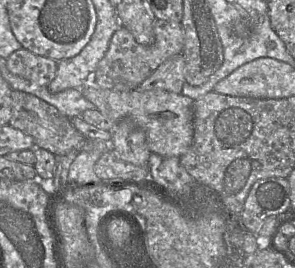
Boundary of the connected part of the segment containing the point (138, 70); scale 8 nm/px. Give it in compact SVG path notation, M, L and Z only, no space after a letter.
M156 20L154 24L155 41L145 46L136 42L134 36L123 26L114 33L109 48L99 62L91 82L101 89L130 91L137 89L163 62L181 54L184 49L184 29L181 22Z

